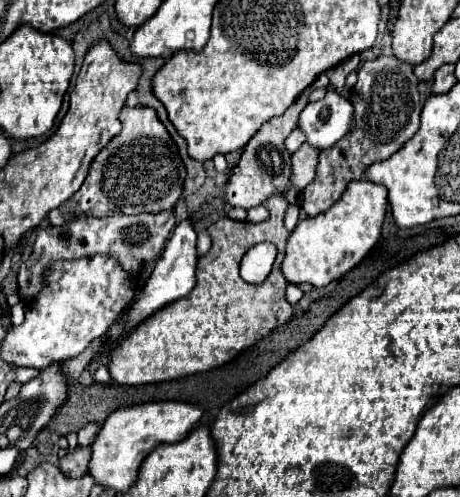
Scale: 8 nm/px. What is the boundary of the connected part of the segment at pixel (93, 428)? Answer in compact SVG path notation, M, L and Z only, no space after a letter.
M87 424L85 428L79 430L79 446L91 446L95 436L99 432L99 426L97 424Z

